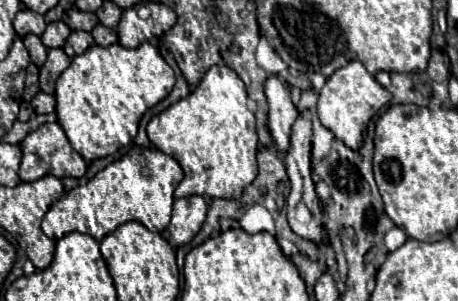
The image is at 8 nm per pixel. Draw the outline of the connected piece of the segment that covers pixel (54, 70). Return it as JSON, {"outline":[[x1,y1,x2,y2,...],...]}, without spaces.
{"outline":[[62,48,48,50,48,60,40,68,40,90,46,94,54,94,54,86,58,76,68,68,70,58,64,54]]}

